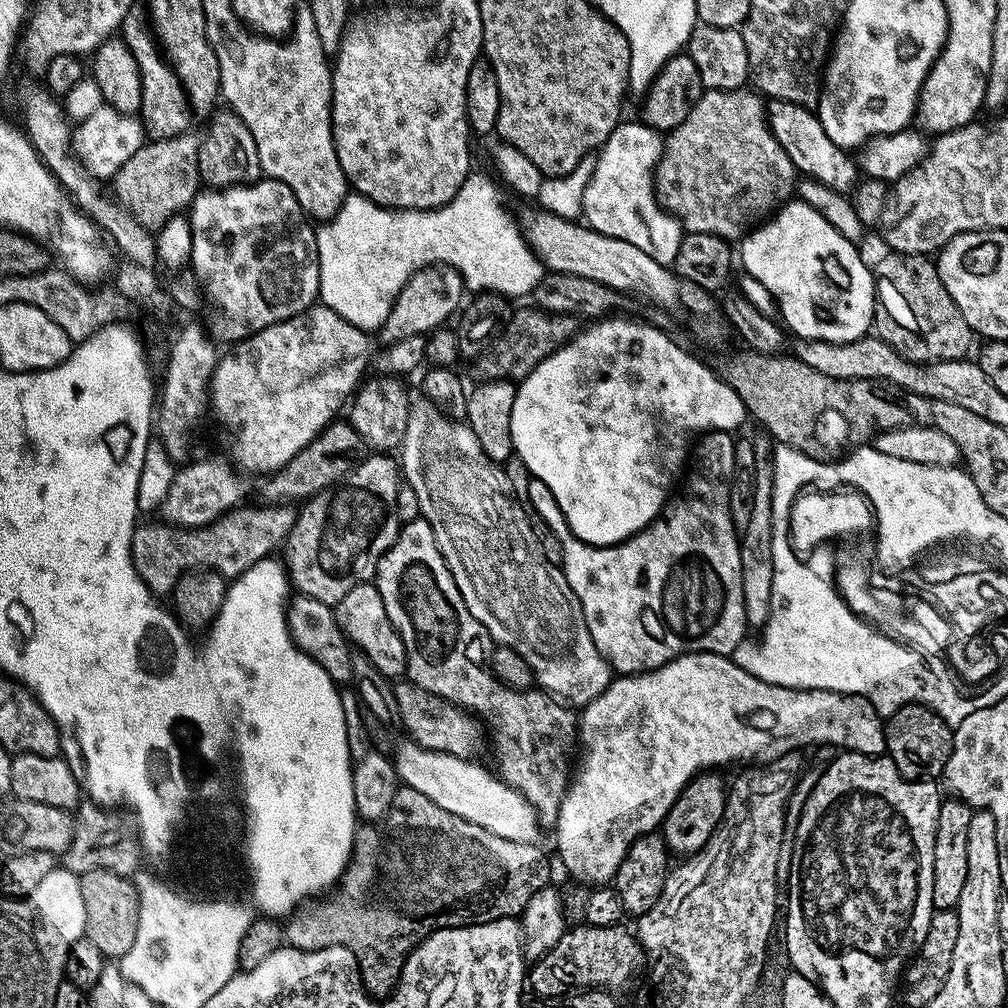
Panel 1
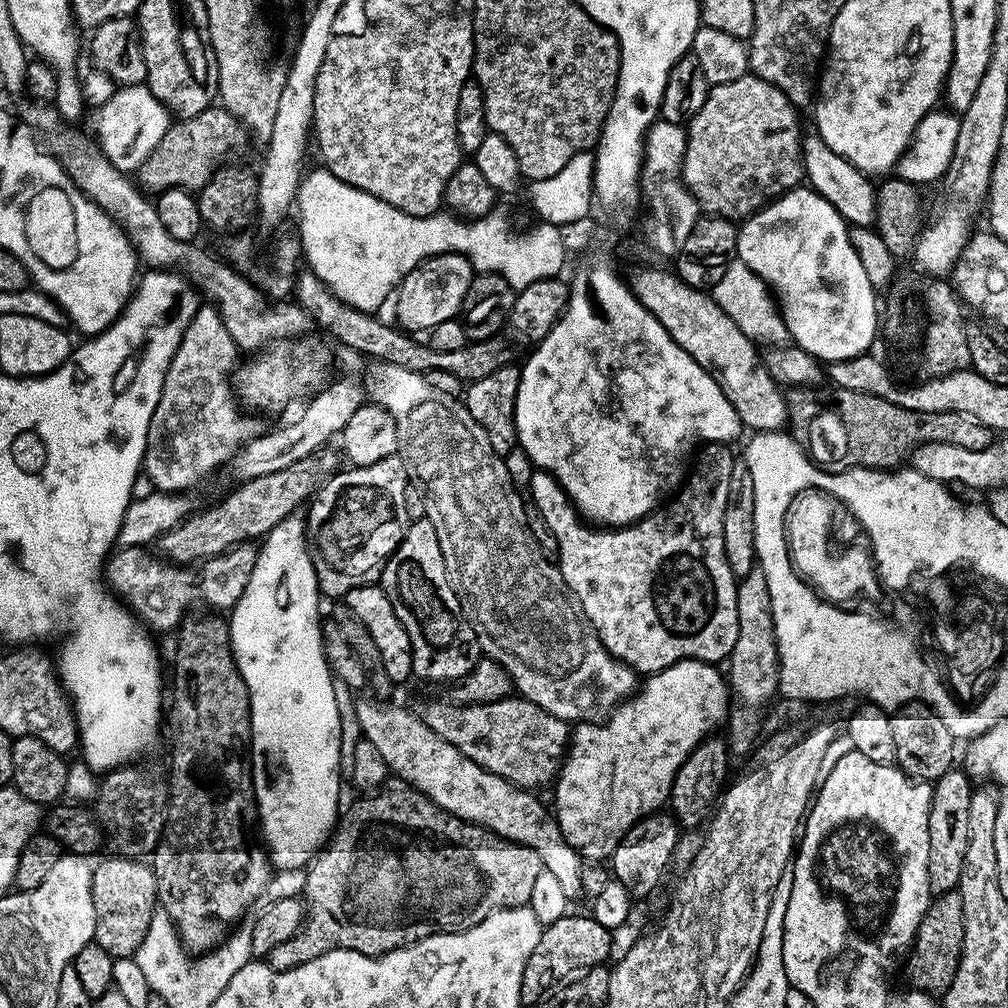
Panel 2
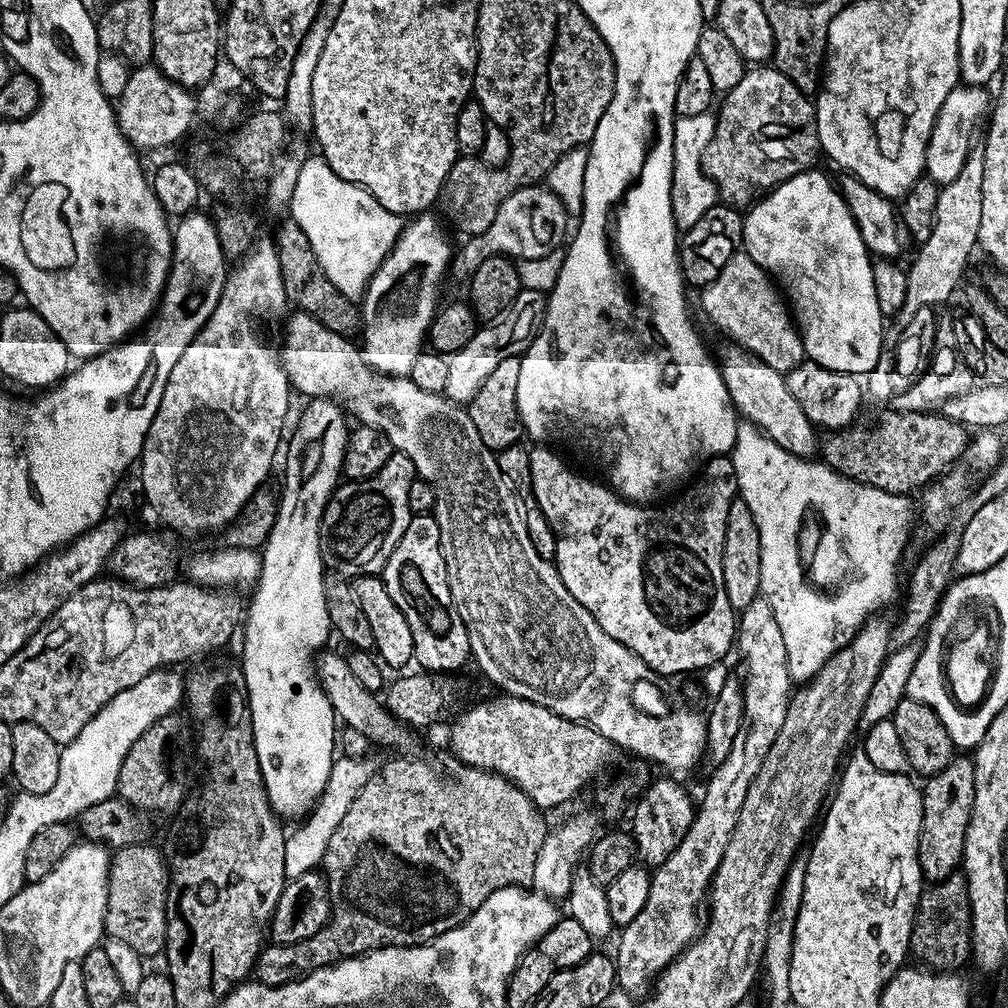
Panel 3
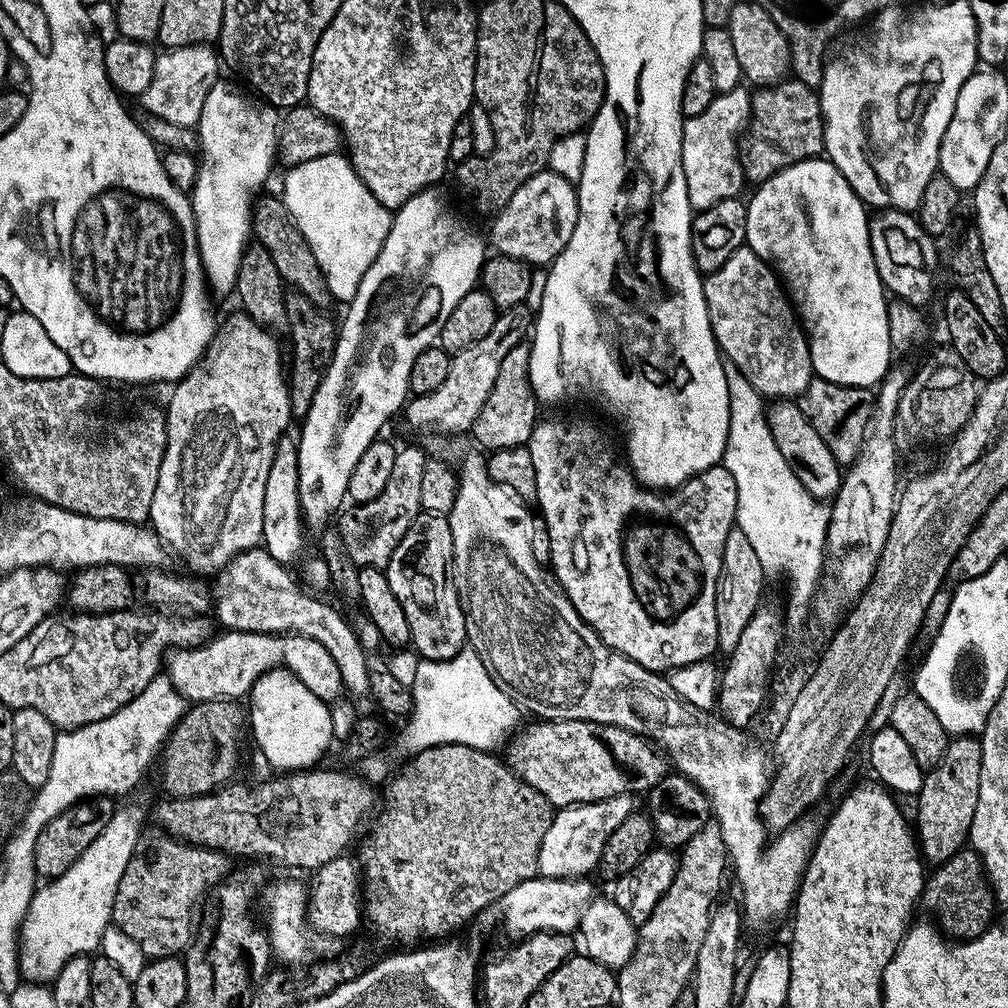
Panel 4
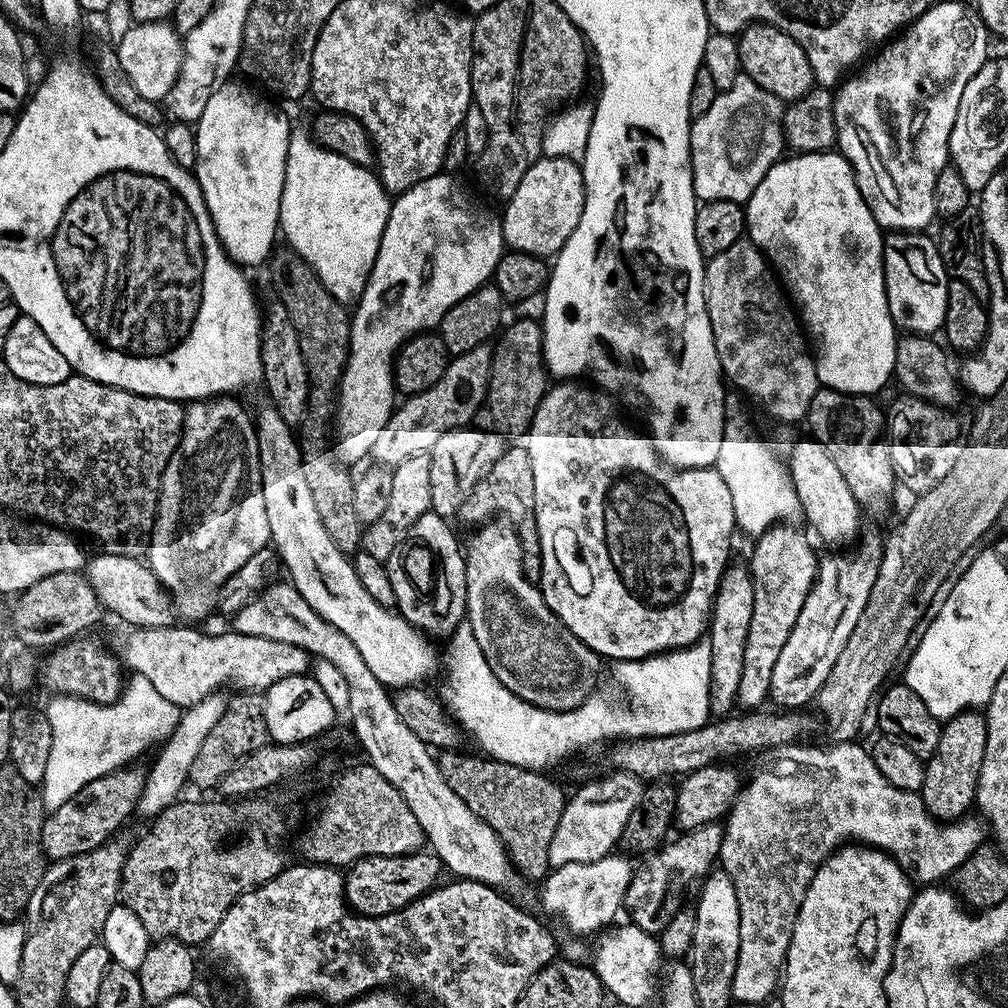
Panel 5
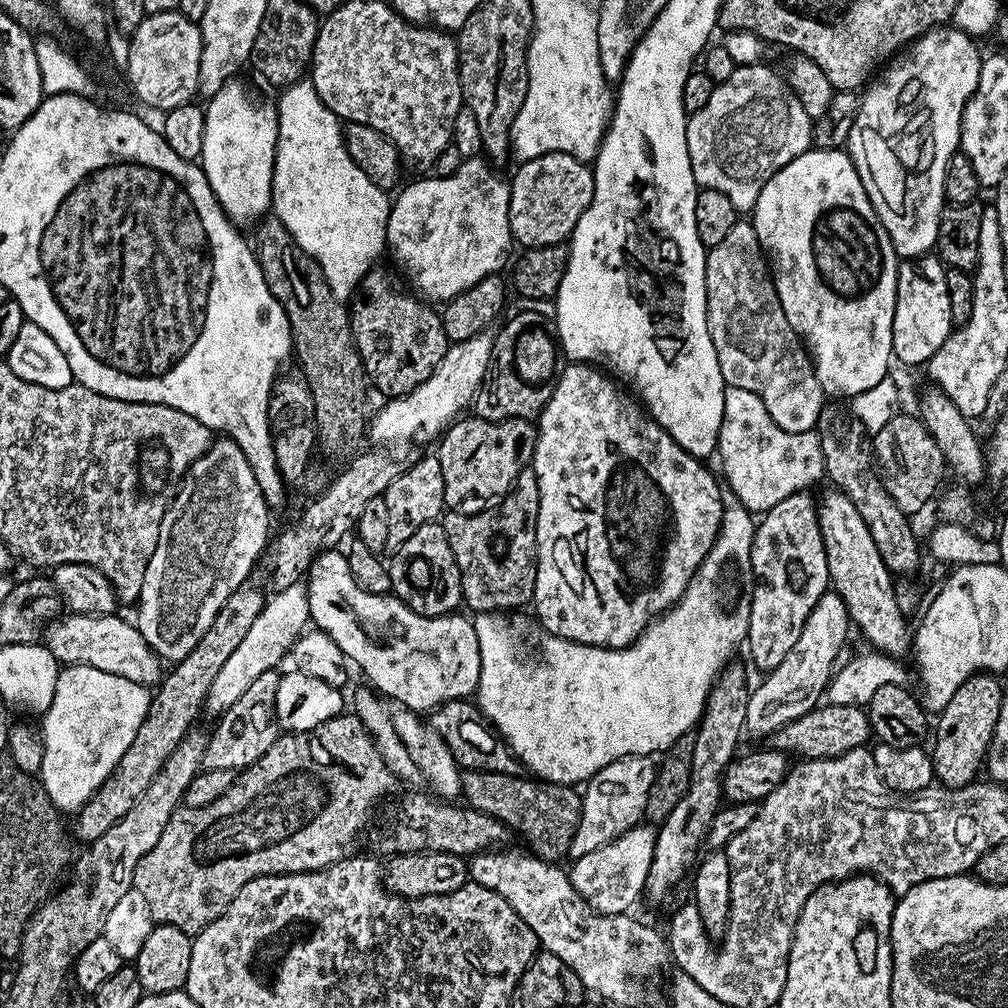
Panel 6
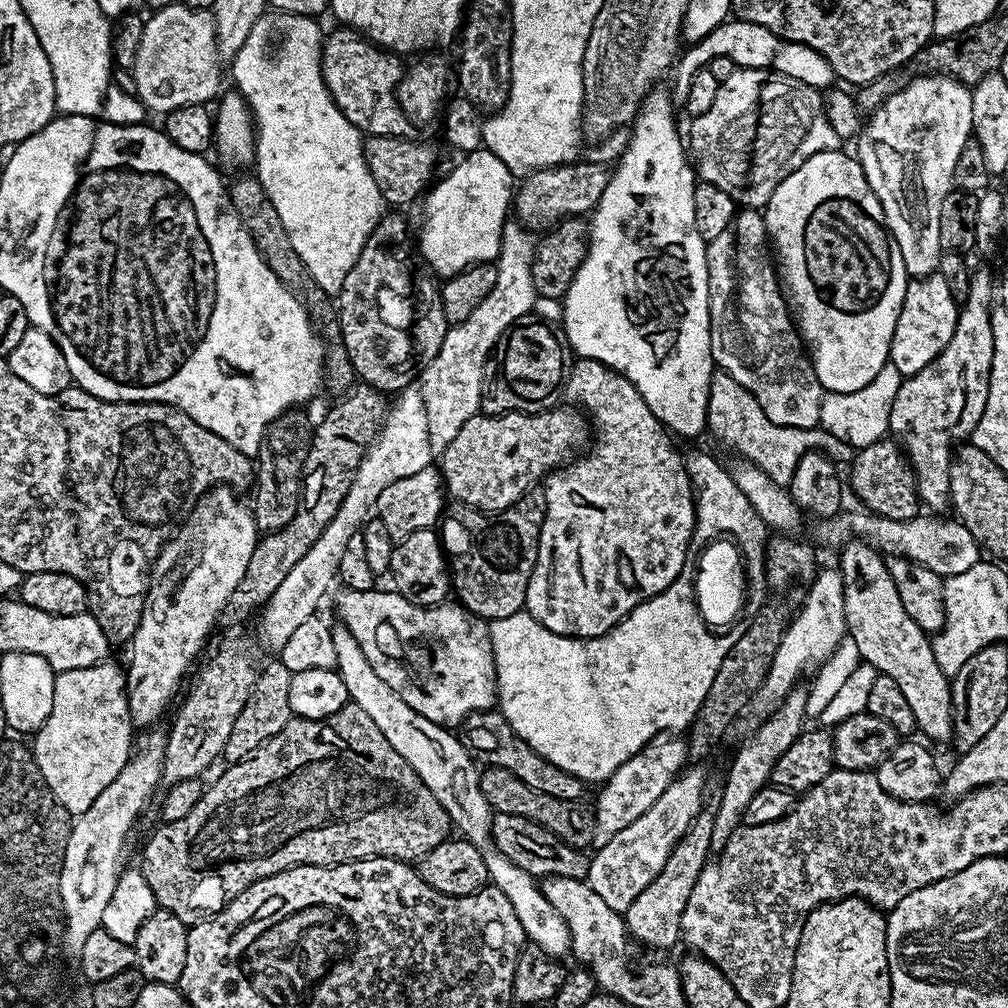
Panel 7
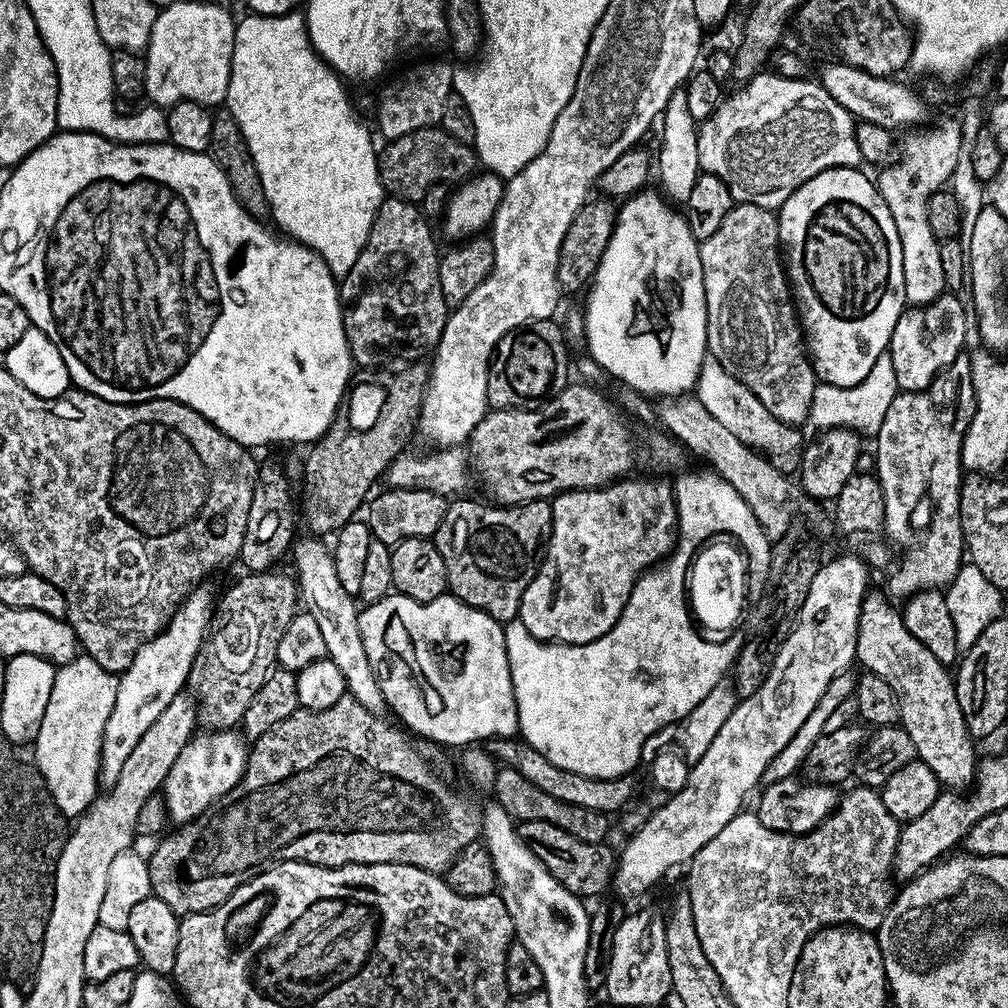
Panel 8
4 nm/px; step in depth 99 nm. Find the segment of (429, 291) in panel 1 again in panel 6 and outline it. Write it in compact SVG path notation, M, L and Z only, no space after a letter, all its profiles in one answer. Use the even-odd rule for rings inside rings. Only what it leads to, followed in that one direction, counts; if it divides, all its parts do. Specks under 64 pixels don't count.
M551 152L540 155L536 159L523 161L514 178L511 177L511 190L508 217L512 239L524 248L541 248L551 244L564 244L571 237L573 230L578 226L578 218L590 206L594 196L594 170L585 162L574 158L565 152Z

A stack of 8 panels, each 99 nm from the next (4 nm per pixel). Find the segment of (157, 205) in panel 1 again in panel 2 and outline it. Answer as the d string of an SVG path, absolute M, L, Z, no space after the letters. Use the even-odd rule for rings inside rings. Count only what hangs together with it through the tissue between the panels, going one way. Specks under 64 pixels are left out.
M213 106L202 110L202 114L177 119L169 123L166 134L162 134L162 142L158 142L150 158L142 162L138 169L139 183L152 194L159 194L168 188L184 188L196 194L227 161L224 159L242 151L248 140L250 141L250 133L247 127L222 106Z

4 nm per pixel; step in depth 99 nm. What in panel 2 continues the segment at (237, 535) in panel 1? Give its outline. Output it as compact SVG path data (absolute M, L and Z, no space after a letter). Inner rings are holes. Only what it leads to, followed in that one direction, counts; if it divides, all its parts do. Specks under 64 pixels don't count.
M252 542L237 544L221 556L203 561L195 570L173 564L155 551L147 551L150 550L144 546L113 551L106 561L106 580L111 591L152 632L168 632L171 628L172 631L179 629L186 616L184 611L191 606L192 600L201 600L202 603L209 604L212 607L209 609L212 610L231 610L238 598L242 598L246 582L250 582L258 548Z

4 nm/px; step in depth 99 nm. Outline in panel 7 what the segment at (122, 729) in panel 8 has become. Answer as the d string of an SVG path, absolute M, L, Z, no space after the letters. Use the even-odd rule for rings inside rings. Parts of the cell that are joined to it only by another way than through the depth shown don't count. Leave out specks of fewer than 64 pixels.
M228 486L208 489L196 501L196 507L187 513L183 523L173 531L152 566L140 625L130 641L132 661L126 664L128 709L133 725L152 724L167 708L172 695L180 688L180 679L187 674L192 659L199 654L204 639L221 619L230 594L234 594L234 586L238 586L246 574L246 562L250 562L250 554L254 554L256 549L258 529L253 509L249 505L247 508L235 495L239 496Z

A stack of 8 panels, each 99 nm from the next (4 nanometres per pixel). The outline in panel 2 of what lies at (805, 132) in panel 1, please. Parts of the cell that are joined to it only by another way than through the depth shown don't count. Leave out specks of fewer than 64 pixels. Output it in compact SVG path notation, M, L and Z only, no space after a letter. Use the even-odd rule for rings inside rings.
M818 134L805 135L804 145L804 175L813 192L818 193L838 214L844 223L852 228L871 228L876 222L876 197L878 188L870 179L868 173L858 170L842 154L834 154L830 146Z

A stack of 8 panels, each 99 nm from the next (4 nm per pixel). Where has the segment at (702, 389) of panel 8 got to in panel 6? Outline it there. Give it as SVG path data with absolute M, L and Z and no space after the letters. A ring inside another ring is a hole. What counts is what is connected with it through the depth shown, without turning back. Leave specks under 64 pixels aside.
M725 387L724 389L724 413L722 414L722 426L720 427L720 439L718 441L718 457L720 456L720 464L724 467L724 476L723 479L726 481L728 479L728 484L732 487L732 492L737 501L743 504L745 508L748 509L749 512L753 514L763 514L765 512L770 511L774 506L778 506L778 502L782 502L782 498L790 498L790 494L794 494L795 492L803 492L805 490L811 489L811 484L816 484L821 479L822 481L825 479L826 473L824 470L824 455L822 454L822 446L820 445L820 438L816 435L815 431L810 432L791 432L790 430L782 430L782 426L778 426L778 422L774 418L770 418L770 414L766 414L766 406L762 406L762 398L758 398L758 394L754 394L750 390L742 390L741 388L730 388Z

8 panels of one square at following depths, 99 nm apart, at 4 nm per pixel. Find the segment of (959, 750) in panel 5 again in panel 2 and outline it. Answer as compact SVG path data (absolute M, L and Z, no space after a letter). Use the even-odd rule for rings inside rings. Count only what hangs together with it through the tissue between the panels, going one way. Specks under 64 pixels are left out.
M953 770L942 774L942 778L938 778L932 784L930 858L926 866L926 874L928 875L928 891L933 897L957 891L960 887L966 846L970 846L970 798L973 791L973 781L963 770Z

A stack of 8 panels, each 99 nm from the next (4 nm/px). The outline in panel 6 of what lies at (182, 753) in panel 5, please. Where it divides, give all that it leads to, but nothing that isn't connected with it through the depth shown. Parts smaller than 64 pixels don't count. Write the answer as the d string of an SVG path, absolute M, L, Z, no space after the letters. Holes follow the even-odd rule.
M303 583L286 586L286 590L269 595L258 618L254 618L254 626L250 626L246 638L242 638L238 650L234 650L234 654L230 654L230 659L222 665L222 670L218 670L218 678L214 678L208 691L207 711L222 714L234 706L234 702L238 702L246 690L250 690L254 678L262 678L262 674L273 671L276 663L291 653L292 643L309 627L309 610L308 590Z

